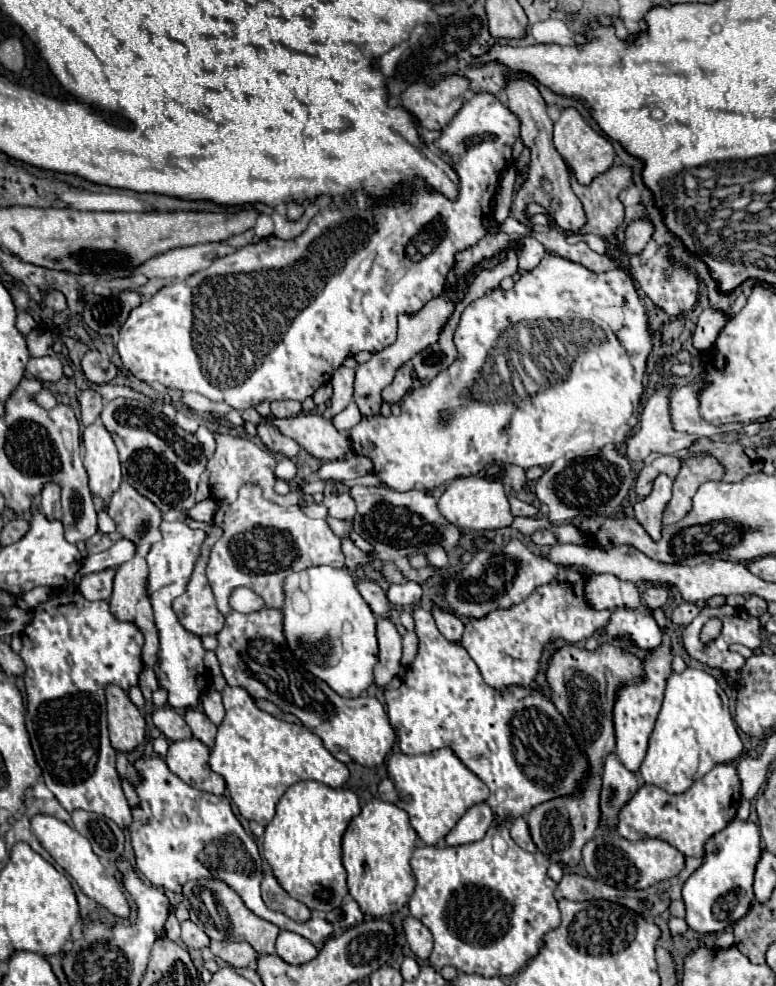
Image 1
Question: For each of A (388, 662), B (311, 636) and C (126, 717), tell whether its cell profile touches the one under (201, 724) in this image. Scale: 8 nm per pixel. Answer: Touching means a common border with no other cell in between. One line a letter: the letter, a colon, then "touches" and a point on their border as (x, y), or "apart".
A: apart
B: apart
C: apart

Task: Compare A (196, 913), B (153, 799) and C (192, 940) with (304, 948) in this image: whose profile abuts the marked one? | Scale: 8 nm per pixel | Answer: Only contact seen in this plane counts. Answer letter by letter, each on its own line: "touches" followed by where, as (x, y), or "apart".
A: touches (275, 941)
B: touches (300, 935)
C: apart

